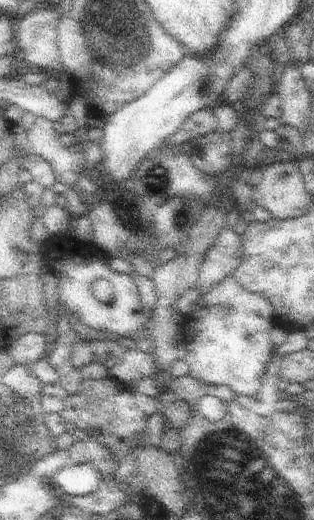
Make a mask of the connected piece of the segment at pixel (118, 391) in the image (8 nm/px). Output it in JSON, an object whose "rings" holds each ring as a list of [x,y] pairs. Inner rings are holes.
{"rings":[[[111,374],[99,379],[83,378],[80,386],[78,393],[67,396],[62,418],[66,424],[72,424],[80,430],[98,430],[92,438],[107,446],[120,463],[136,445],[138,433],[148,431],[148,415],[136,404],[134,390]]]}

